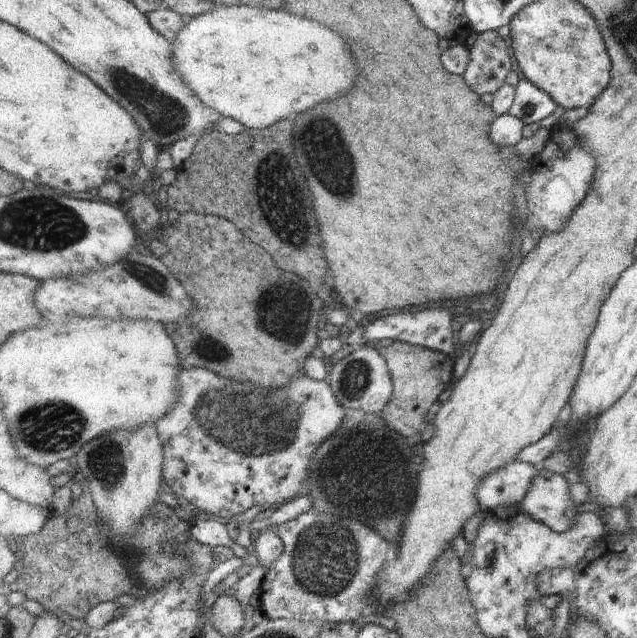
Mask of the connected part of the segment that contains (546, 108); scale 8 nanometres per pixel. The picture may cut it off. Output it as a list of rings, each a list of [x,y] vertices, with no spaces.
[[[528,78],[518,80],[515,87],[516,99],[506,114],[519,117],[524,124],[538,124],[556,111],[556,100]]]

